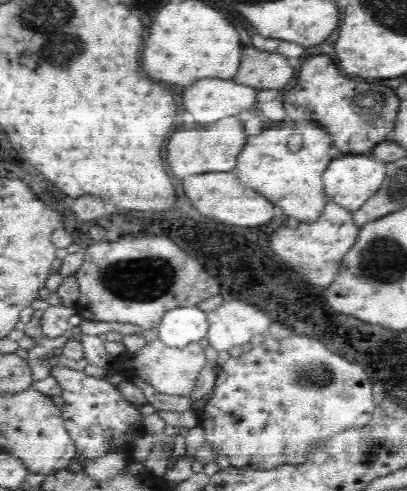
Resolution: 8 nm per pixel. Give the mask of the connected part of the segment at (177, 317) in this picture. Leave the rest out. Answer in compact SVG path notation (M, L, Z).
M197 305L175 306L161 314L156 327L166 345L178 346L206 337L208 321Z

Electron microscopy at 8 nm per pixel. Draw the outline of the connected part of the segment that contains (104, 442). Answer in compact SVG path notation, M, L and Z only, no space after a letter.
M53 363L49 375L54 377L62 389L64 404L63 420L78 450L87 458L104 454L109 446L117 445L123 430L132 422L140 420L140 414L132 403L121 397L120 393L105 378L88 376L85 371L74 370L64 364Z

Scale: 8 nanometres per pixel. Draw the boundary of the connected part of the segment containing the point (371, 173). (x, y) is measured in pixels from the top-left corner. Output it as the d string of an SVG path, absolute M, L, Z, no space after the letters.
M350 154L332 159L322 171L321 178L324 180L327 199L353 211L360 208L370 196L376 194L386 179L386 173L386 162L376 161L366 154Z

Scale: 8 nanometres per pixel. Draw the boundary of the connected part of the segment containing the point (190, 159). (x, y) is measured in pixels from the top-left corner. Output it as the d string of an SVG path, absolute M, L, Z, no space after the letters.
M234 116L222 118L210 126L194 126L193 124L182 124L178 130L168 138L168 164L170 170L176 178L186 178L190 174L200 174L200 172L232 170L236 164L236 154L240 146L247 138L246 132L240 122L236 122Z

